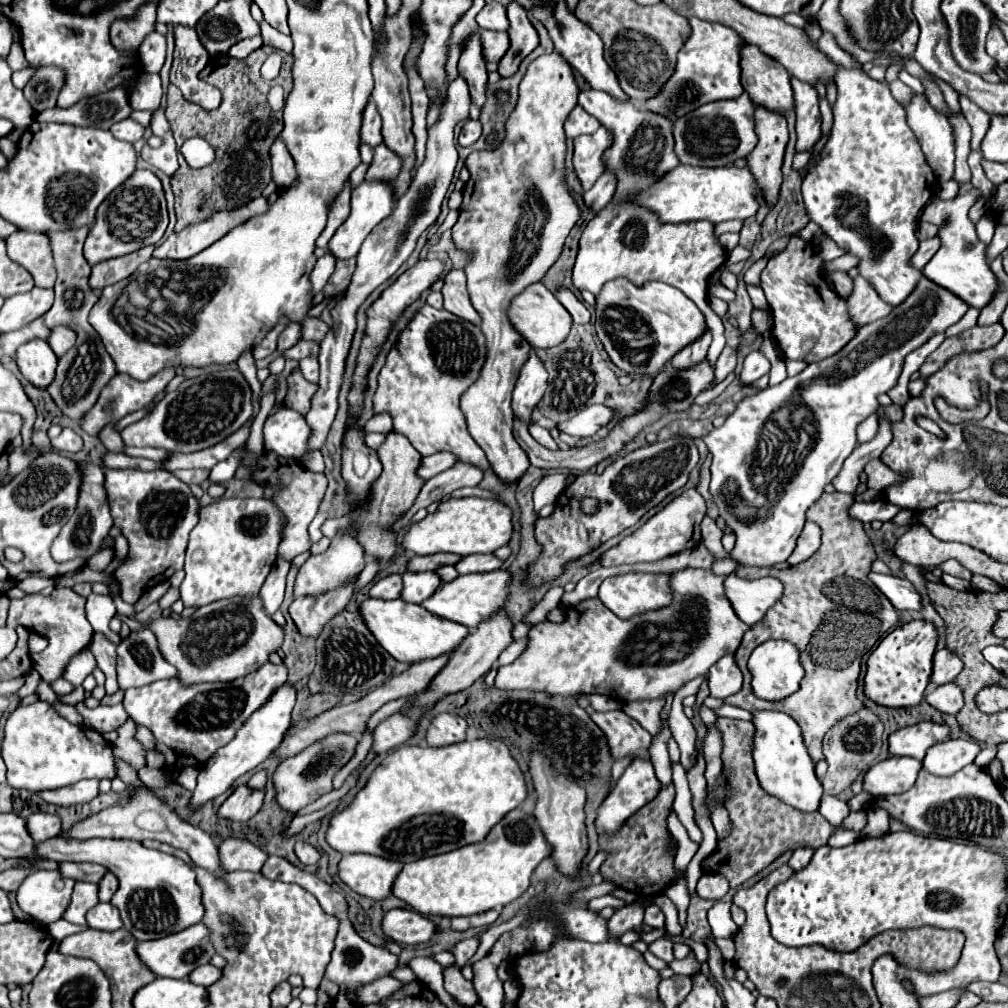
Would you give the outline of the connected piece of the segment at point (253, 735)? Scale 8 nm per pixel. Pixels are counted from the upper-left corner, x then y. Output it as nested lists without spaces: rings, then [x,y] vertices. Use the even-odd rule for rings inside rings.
[[[288,683],[284,687],[280,687],[264,707],[260,707],[244,725],[242,729],[236,733],[236,737],[222,749],[218,749],[200,769],[198,775],[198,785],[190,797],[190,807],[192,811],[198,811],[204,803],[212,801],[214,797],[222,795],[224,791],[228,791],[228,787],[244,773],[252,771],[254,767],[258,767],[282,741],[284,733],[290,727],[290,713],[296,705],[296,689],[290,687]]]

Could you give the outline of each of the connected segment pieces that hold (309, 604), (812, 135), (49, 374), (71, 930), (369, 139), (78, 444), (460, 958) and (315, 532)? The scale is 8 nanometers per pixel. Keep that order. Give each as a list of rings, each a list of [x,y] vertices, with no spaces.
[[[354,581],[336,589],[336,593],[316,597],[316,599],[314,597],[294,599],[288,613],[294,621],[294,625],[298,627],[300,635],[316,639],[322,633],[324,625],[328,621],[332,621],[346,607],[346,603],[350,601],[350,595],[352,595],[352,585],[354,585]]]
[[[792,77],[790,81],[796,99],[796,133],[798,133],[796,151],[806,151],[820,139],[822,115],[818,109],[818,93],[812,91],[812,85],[796,77]]]
[[[32,341],[18,349],[16,363],[20,373],[38,389],[48,389],[54,381],[58,357],[52,353],[46,341]]]
[[[61,918],[60,920],[50,923],[47,930],[52,935],[55,942],[61,942],[65,937],[86,930],[88,925],[75,925]]]
[[[370,99],[364,113],[362,113],[362,129],[360,129],[360,137],[362,143],[368,143],[372,147],[380,145],[382,137],[380,137],[380,115],[376,109],[376,103]]]
[[[62,429],[62,433],[52,439],[52,447],[60,449],[60,451],[74,453],[74,451],[80,451],[82,449],[82,439],[72,429]]]
[[[472,937],[472,939],[464,939],[464,941],[460,941],[460,943],[454,947],[456,965],[458,965],[460,969],[472,959],[472,955],[474,955],[476,949],[478,949],[478,945],[480,945],[480,941],[478,941],[476,937]]]
[[[317,513],[312,523],[309,525],[308,532],[312,544],[318,542],[323,537],[320,528],[326,519],[327,519],[327,514]]]

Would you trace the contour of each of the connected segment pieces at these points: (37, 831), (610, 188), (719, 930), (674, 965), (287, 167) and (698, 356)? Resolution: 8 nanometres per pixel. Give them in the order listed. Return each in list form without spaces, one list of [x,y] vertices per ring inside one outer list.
[[[32,813],[28,817],[28,831],[32,833],[32,839],[38,843],[52,839],[62,831],[60,829],[60,817],[50,815],[50,813]]]
[[[604,173],[596,181],[596,185],[584,193],[584,205],[596,213],[604,209],[604,205],[608,205],[614,191],[616,191],[616,177],[612,177],[612,173]]]
[[[716,901],[708,909],[708,923],[712,927],[714,937],[732,937],[738,927],[730,919],[730,903],[728,901]]]
[[[692,951],[686,959],[680,961],[674,960],[669,963],[668,966],[675,972],[675,974],[686,976],[693,975],[701,970],[701,963],[696,960]]]
[[[280,137],[270,147],[270,161],[272,161],[272,179],[276,181],[278,187],[288,187],[298,179],[294,159]]]
[[[708,331],[708,333],[704,333],[704,337],[700,337],[700,341],[694,341],[692,345],[688,345],[688,349],[682,349],[682,351],[670,361],[670,365],[672,365],[674,369],[682,371],[682,369],[690,369],[690,367],[702,363],[704,357],[706,357],[706,351],[708,351],[710,341],[712,341],[712,335],[710,335],[710,331]]]

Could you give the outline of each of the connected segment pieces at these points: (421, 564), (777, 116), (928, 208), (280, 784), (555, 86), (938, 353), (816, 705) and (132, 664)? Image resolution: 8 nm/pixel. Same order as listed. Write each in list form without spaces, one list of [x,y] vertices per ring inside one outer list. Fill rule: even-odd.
[[[436,553],[436,555],[426,555],[426,557],[410,557],[408,561],[408,571],[412,569],[426,569],[426,571],[436,571],[444,565],[456,565],[462,557],[454,553]]]
[[[758,109],[754,113],[758,145],[748,155],[748,167],[752,169],[760,189],[768,197],[768,205],[774,205],[778,199],[782,183],[782,157],[788,143],[788,127],[782,113],[768,113],[768,109]]]
[[[974,189],[970,193],[966,193],[966,195],[956,195],[950,201],[944,201],[938,195],[934,195],[932,201],[928,201],[920,209],[920,221],[928,221],[928,223],[932,223],[932,225],[936,225],[940,229],[938,231],[940,249],[934,253],[934,257],[922,269],[924,275],[928,279],[936,281],[938,285],[950,289],[952,293],[956,293],[964,301],[968,301],[970,307],[982,309],[996,295],[996,291],[1000,287],[1000,281],[992,273],[992,269],[988,265],[988,259],[986,259],[986,243],[982,243],[978,239],[976,229],[974,229],[974,223],[968,219],[968,209],[972,207],[972,203],[978,197],[980,195]]]
[[[334,733],[334,735],[328,735],[324,741],[318,741],[310,747],[306,747],[304,751],[300,751],[298,755],[282,761],[274,773],[278,803],[284,809],[296,813],[296,811],[304,809],[306,805],[314,803],[316,799],[320,799],[322,795],[330,793],[332,791],[332,779],[334,779],[336,771],[352,759],[356,743],[358,743],[358,739],[350,733]]]
[[[544,53],[536,57],[528,69],[524,79],[520,81],[520,97],[514,113],[506,121],[506,139],[496,145],[494,149],[486,151],[472,151],[466,159],[466,167],[470,171],[470,179],[464,185],[464,201],[460,207],[460,217],[456,225],[452,227],[452,237],[458,249],[464,249],[468,253],[468,265],[466,265],[466,277],[468,277],[468,293],[472,299],[474,309],[482,317],[482,333],[486,337],[486,361],[480,369],[480,377],[462,393],[460,397],[460,409],[468,423],[468,433],[472,439],[482,447],[486,453],[486,459],[490,461],[490,467],[496,471],[496,475],[510,483],[524,475],[524,471],[530,467],[526,453],[516,445],[516,439],[512,437],[512,391],[518,377],[520,367],[528,359],[528,341],[512,329],[512,323],[506,315],[510,301],[522,293],[528,285],[540,281],[550,265],[558,259],[564,239],[568,237],[570,229],[580,219],[580,209],[576,201],[572,199],[566,181],[564,181],[564,155],[566,155],[566,143],[564,143],[564,121],[568,113],[578,103],[578,85],[574,79],[574,71],[560,57],[560,53]]]
[[[994,323],[988,327],[972,327],[970,331],[964,331],[962,335],[944,339],[944,343],[932,355],[928,355],[928,359],[920,367],[922,377],[916,381],[910,381],[910,395],[916,397],[918,393],[922,393],[924,377],[932,375],[932,371],[936,371],[940,365],[944,365],[944,361],[948,361],[952,355],[956,355],[960,351],[980,351],[980,349],[992,347],[994,343],[998,343],[1002,339],[1002,335],[1004,335],[1004,327],[1000,323]]]
[[[838,491],[822,493],[822,497],[806,511],[806,519],[820,525],[822,529],[822,545],[804,563],[790,565],[786,569],[742,567],[736,571],[738,577],[744,579],[776,577],[784,585],[782,597],[768,609],[766,617],[744,633],[744,639],[736,651],[736,663],[744,665],[744,673],[750,673],[746,669],[746,661],[758,643],[768,639],[788,639],[798,645],[808,675],[800,687],[800,693],[794,693],[788,697],[788,701],[768,703],[758,699],[752,689],[743,692],[742,686],[736,695],[726,699],[726,703],[748,711],[772,709],[790,715],[802,727],[804,743],[814,761],[824,757],[822,737],[826,731],[842,717],[864,709],[864,699],[858,699],[856,695],[860,655],[870,651],[874,643],[878,643],[888,633],[888,629],[898,623],[898,611],[868,579],[876,551],[862,523],[848,515],[852,503],[852,495]]]
[[[142,629],[120,641],[116,673],[118,687],[126,691],[130,687],[144,687],[160,679],[172,679],[176,669],[160,657],[154,633],[150,629]]]

